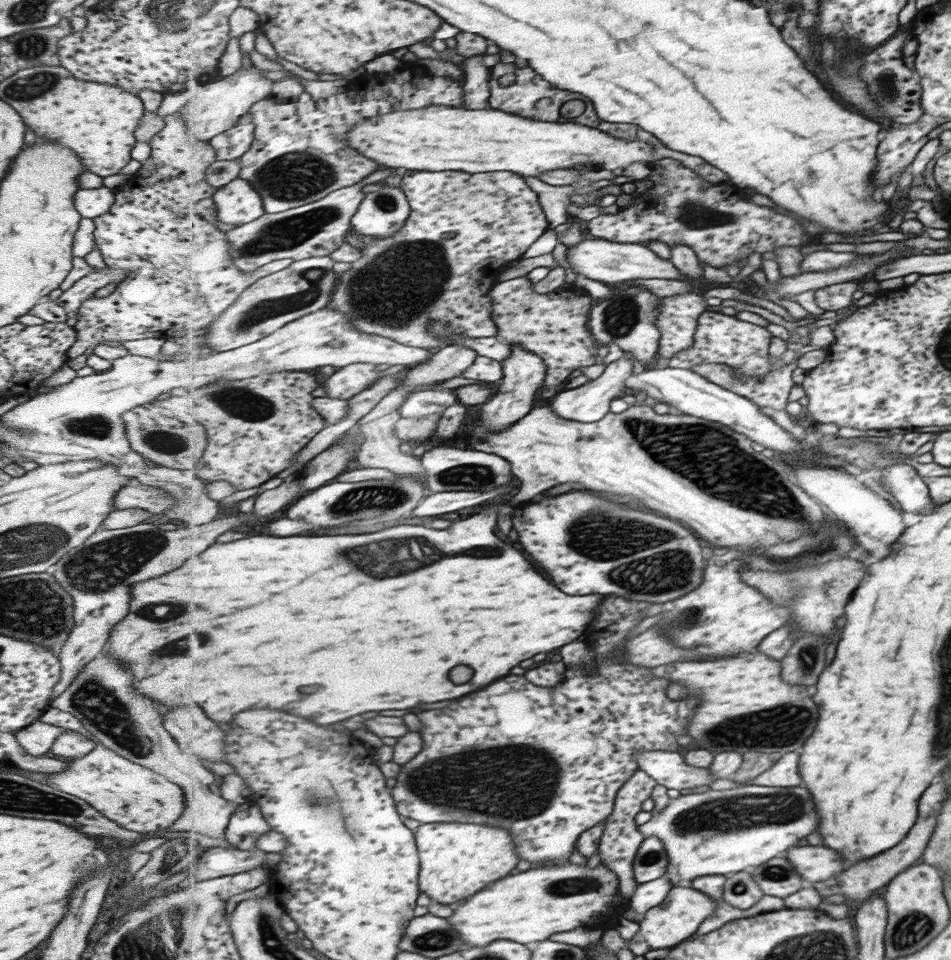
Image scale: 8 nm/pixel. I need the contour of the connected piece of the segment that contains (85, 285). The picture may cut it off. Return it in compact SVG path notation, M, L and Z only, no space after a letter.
M122 268L109 269L103 271L93 271L73 282L65 292L61 291L55 304L64 308L65 311L77 310L79 305L93 296L93 293L107 284L119 282L126 277L126 270Z

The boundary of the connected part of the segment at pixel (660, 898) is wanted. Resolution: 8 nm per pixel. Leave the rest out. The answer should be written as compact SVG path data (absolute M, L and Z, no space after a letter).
M669 875L640 884L633 898L628 900L627 906L637 913L644 915L650 908L659 906L669 896L673 887L674 884Z

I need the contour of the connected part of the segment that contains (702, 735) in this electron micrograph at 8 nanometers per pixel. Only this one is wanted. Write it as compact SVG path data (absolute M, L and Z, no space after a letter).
M759 650L740 657L664 664L652 668L652 671L656 677L671 679L685 686L688 696L697 697L697 711L689 721L687 735L693 736L695 746L707 748L716 755L727 751L744 755L749 751L780 752L782 755L797 751L813 734L819 720L819 708L813 702L817 688L797 686L786 681L782 675L782 662Z

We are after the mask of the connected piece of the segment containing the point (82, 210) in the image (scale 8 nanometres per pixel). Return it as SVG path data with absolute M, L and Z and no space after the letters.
M103 185L99 188L79 189L74 194L74 207L81 219L93 220L105 214L113 201L114 190Z

